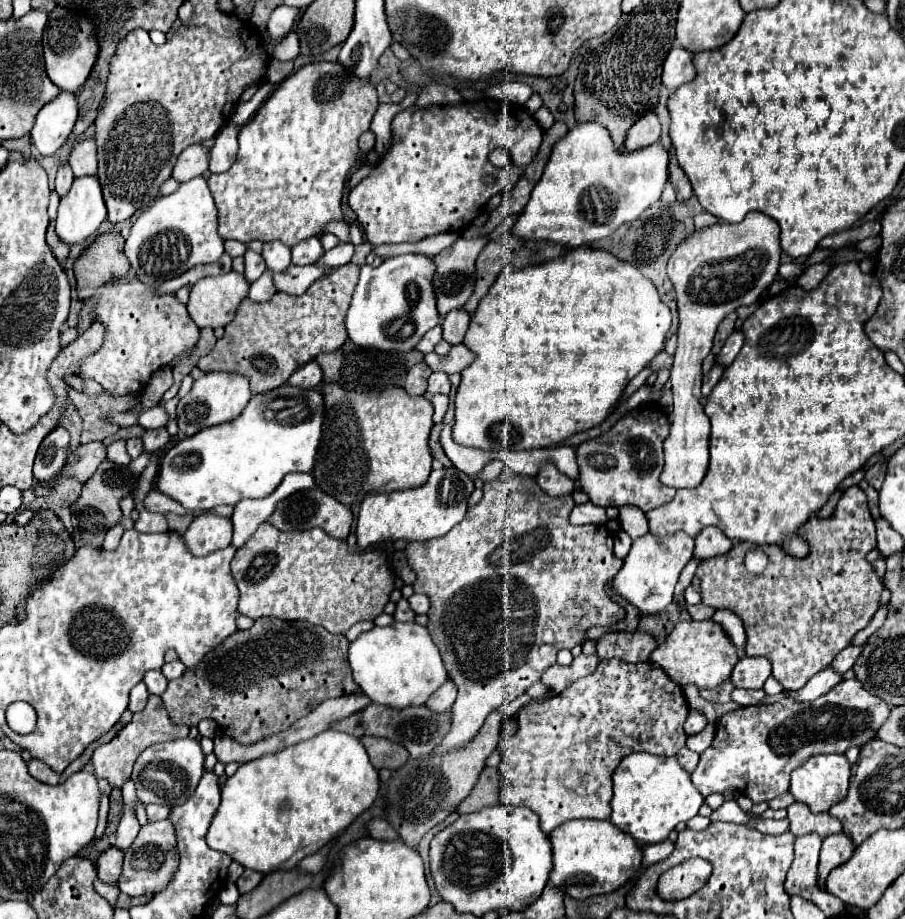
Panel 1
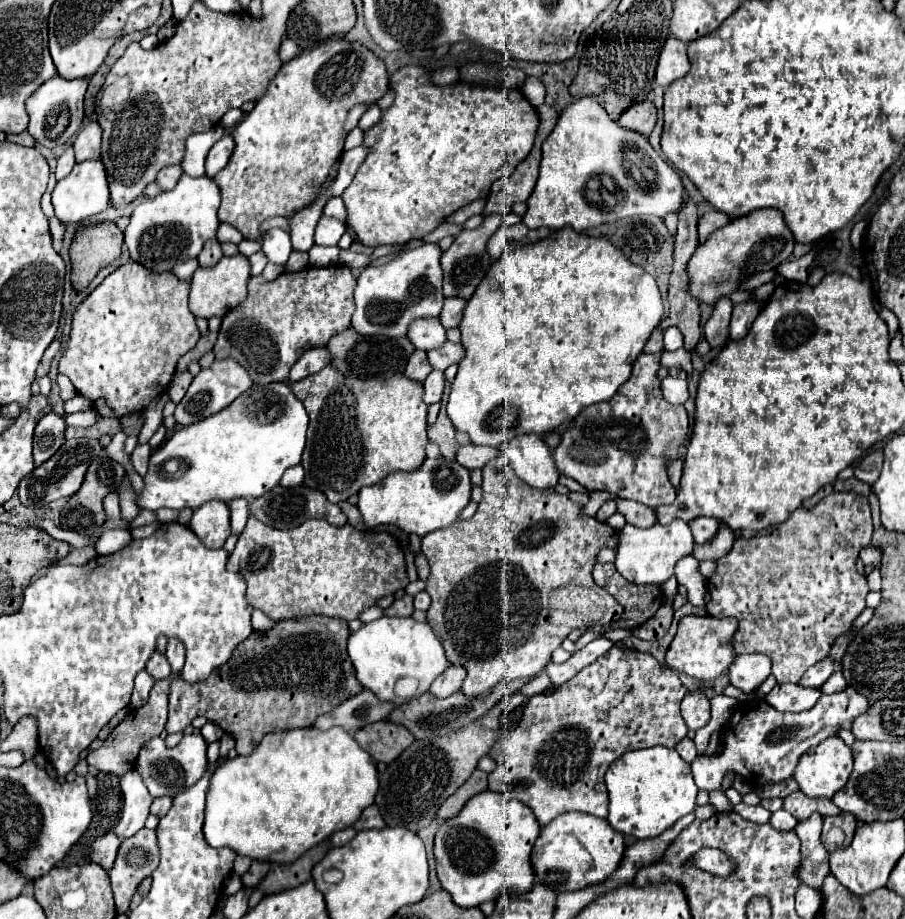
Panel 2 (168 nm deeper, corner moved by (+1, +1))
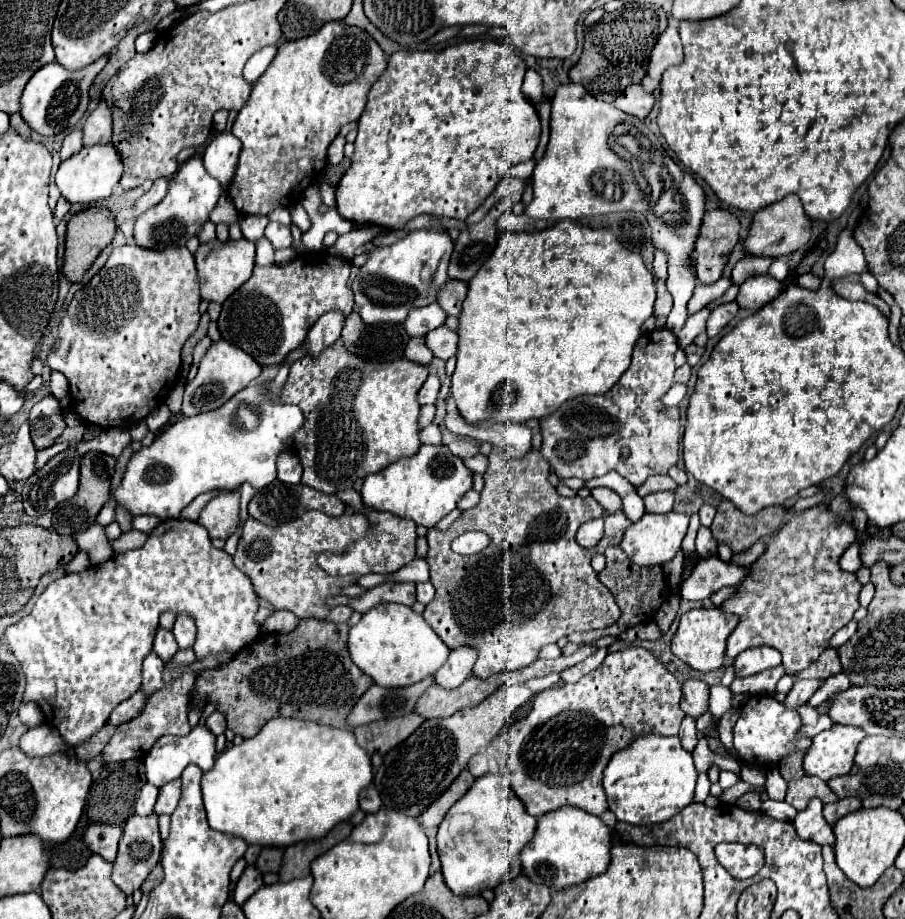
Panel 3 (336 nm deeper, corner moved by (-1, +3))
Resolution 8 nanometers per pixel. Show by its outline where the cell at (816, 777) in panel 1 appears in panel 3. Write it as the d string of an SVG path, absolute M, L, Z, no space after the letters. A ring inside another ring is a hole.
M836 724L812 738L812 748L804 756L804 772L824 782L846 776L854 764L856 748L864 738L864 730Z

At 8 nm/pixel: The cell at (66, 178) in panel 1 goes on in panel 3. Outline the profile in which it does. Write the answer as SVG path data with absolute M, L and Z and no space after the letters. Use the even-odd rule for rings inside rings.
M70 130L68 136L62 142L62 150L60 150L60 160L68 160L72 158L76 152L80 152L82 148L82 132L80 130Z

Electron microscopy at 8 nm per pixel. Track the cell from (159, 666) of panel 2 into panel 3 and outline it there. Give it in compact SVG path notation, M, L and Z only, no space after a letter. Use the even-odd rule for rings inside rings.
M158 628L156 640L154 640L154 652L160 656L160 660L162 660L162 662L172 660L172 656L178 652L178 646L176 646L176 642L174 642L172 632Z

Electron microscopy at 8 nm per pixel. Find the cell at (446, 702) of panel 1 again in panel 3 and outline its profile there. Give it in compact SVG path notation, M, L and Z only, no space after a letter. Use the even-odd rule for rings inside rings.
M456 648L450 652L446 664L434 674L434 682L446 690L460 686L468 676L472 676L472 666L476 662L474 648Z

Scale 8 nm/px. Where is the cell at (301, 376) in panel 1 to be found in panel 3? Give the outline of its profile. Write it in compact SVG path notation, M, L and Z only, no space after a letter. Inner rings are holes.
M328 312L328 314L320 316L320 320L308 332L306 354L314 356L314 358L320 356L328 346L332 346L340 338L342 326L344 326L344 316L340 312Z

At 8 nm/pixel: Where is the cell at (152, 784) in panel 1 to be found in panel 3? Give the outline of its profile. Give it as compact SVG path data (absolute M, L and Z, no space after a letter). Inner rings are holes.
M198 724L196 728L192 728L192 732L186 736L162 736L152 746L152 750L148 752L148 756L144 760L148 782L154 784L156 788L162 788L164 784L178 780L188 764L196 764L202 772L208 772L214 764L214 754L216 754L214 742L216 742L216 736L204 724Z

